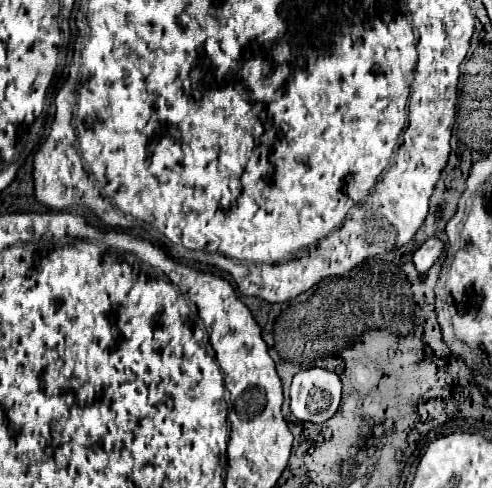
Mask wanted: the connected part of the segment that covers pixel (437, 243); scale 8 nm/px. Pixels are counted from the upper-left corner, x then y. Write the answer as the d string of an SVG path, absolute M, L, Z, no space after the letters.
M429 238L429 240L425 240L425 242L417 248L417 252L413 254L413 262L415 262L417 270L419 270L419 272L427 272L427 270L441 258L443 250L445 250L445 244L443 244L439 238Z

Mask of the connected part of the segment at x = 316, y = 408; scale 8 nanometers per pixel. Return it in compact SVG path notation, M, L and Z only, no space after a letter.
M325 368L301 370L291 384L291 412L297 420L323 424L341 406L341 380Z

